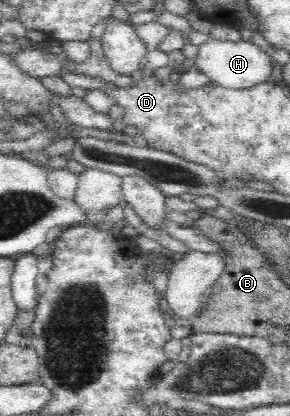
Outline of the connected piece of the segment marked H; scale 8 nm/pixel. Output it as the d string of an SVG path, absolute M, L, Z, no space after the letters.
M210 39L199 46L199 55L195 64L212 84L219 84L227 89L244 90L254 85L269 82L274 61L258 45L251 40L221 41Z

